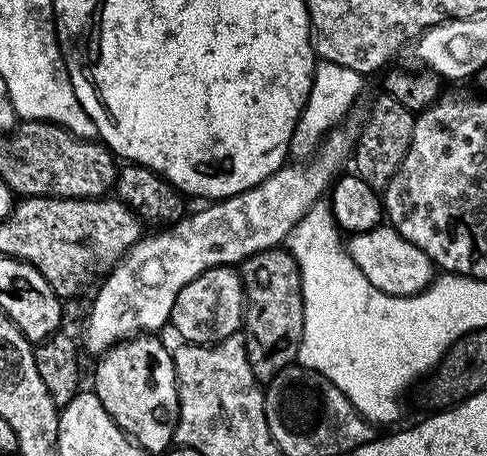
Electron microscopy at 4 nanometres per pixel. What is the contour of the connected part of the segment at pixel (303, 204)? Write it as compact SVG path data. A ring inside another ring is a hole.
M340 128L329 133L322 149L311 160L296 160L296 163L293 161L291 164L285 164L262 184L241 194L213 201L205 205L208 206L205 210L196 210L193 214L191 211L180 221L157 229L152 232L156 234L150 235L149 238L148 235L141 237L139 242L135 242L125 252L123 258L107 271L108 279L101 284L100 291L97 292L96 299L88 310L88 319L84 322L83 349L85 346L93 356L99 356L116 343L123 342L124 339L141 332L160 332L156 330L169 325L174 300L178 300L178 292L182 292L182 288L186 288L190 280L202 276L202 272L215 266L235 267L258 252L287 243L288 233L296 227L298 220L302 220L302 216L306 216L308 211L317 205L316 197L319 196L320 189L324 185L327 187L333 181L334 175L341 169L339 166L347 158L349 161L353 157L354 134L353 131L351 134L350 131L344 129Z

